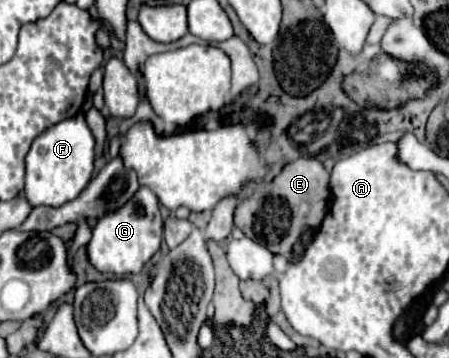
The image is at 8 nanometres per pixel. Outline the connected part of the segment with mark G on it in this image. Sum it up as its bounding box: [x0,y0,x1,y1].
[86,187,162,275]

